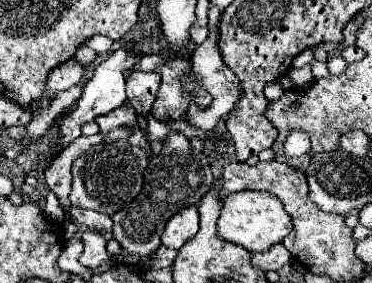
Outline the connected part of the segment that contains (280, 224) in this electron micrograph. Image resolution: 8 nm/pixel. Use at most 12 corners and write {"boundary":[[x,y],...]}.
{"boundary":[[238,191],[224,199],[218,237],[250,253],[292,231],[278,197]]}

